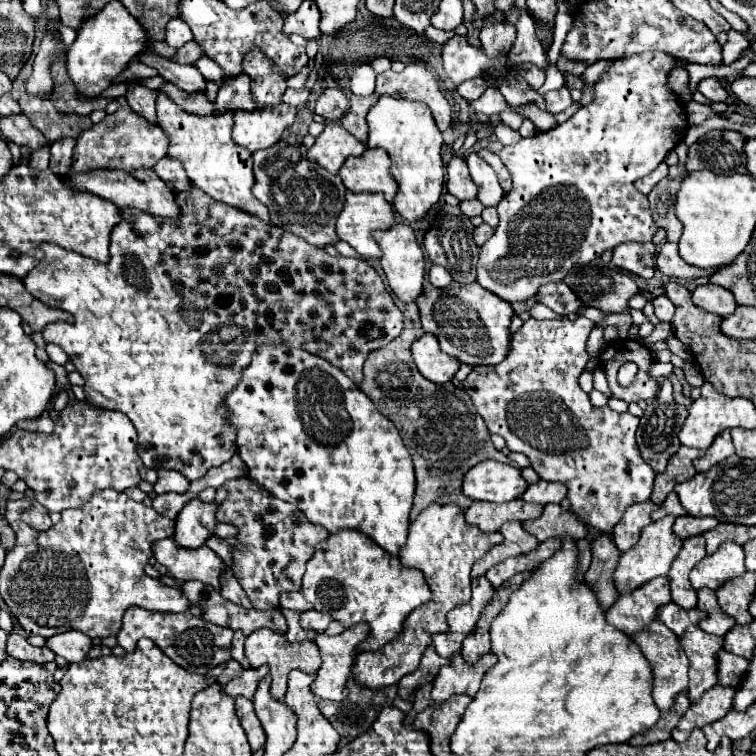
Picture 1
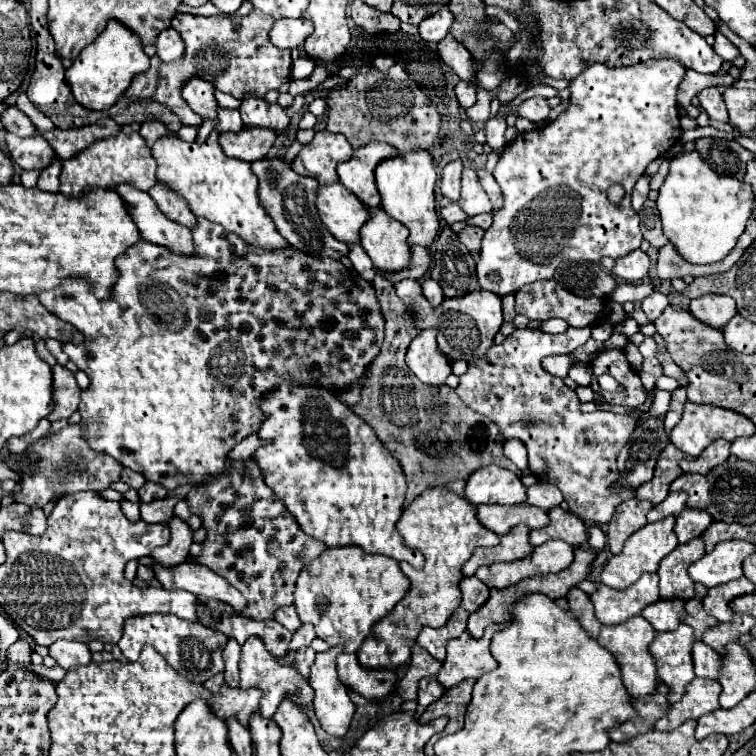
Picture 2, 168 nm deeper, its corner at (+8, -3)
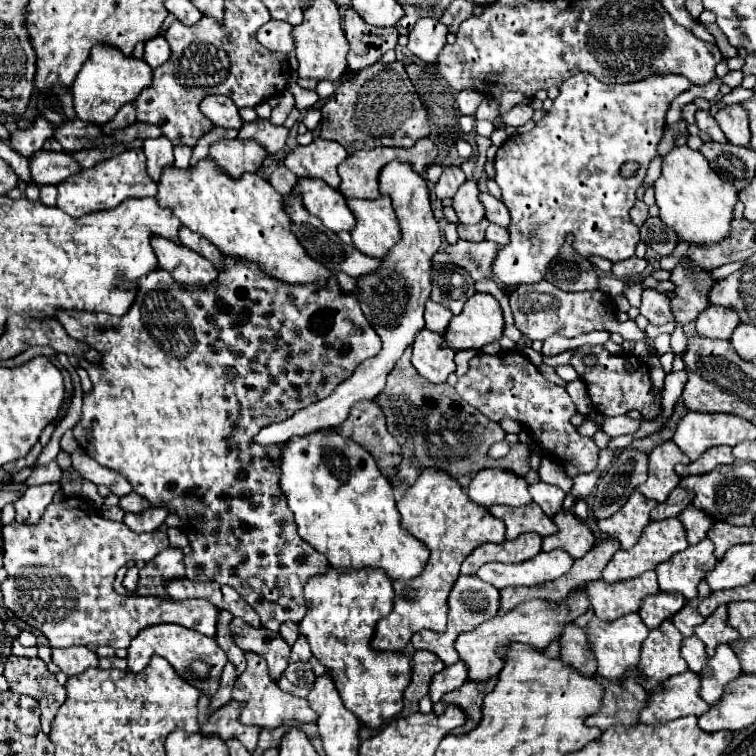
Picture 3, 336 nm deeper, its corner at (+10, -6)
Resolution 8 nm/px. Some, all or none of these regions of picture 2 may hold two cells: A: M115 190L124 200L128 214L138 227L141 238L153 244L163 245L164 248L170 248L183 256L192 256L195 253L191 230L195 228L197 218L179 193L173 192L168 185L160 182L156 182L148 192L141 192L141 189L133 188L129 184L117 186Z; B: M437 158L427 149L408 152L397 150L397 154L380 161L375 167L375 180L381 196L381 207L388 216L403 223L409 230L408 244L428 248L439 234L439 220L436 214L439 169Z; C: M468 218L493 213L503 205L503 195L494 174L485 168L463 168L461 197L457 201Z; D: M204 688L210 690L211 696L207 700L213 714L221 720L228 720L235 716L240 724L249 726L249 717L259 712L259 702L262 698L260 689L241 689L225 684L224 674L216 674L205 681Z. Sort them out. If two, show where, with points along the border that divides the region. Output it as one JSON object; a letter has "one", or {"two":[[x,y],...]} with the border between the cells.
{"A":{"two":[[148,192],[148,195],[165,215],[178,223],[185,224],[191,229]]},"B":"one","C":{"two":[[477,169],[477,178],[493,210]]},"D":"one"}

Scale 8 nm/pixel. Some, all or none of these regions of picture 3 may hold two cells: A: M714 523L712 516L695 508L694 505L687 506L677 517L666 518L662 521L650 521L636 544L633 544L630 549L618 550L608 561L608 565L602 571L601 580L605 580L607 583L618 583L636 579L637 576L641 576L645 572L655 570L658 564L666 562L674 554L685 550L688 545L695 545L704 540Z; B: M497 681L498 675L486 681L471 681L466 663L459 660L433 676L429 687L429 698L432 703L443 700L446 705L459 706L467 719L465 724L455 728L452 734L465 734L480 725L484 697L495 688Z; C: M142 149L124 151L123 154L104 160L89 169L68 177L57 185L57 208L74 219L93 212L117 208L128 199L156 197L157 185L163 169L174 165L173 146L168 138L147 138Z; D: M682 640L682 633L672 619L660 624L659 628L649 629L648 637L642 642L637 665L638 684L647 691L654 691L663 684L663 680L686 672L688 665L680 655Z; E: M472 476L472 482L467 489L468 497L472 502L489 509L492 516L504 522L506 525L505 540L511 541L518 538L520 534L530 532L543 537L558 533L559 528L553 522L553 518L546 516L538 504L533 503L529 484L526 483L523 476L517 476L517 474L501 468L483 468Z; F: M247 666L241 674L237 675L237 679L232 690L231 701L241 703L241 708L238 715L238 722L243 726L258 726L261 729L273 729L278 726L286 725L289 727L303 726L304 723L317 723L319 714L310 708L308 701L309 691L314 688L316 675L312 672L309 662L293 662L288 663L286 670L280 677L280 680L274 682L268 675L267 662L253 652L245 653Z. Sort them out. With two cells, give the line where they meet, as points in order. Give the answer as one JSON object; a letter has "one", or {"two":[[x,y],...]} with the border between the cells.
{"A":{"two":[[677,517],[685,529],[689,544]]},"B":{"two":[[468,678],[459,687],[447,692],[441,699]]},"C":{"two":[[141,149],[146,158],[147,175],[156,185]]},"D":"one","E":{"two":[[532,503],[518,506],[494,504],[488,508]]},"F":{"two":[[278,683],[285,691],[304,699]]}}

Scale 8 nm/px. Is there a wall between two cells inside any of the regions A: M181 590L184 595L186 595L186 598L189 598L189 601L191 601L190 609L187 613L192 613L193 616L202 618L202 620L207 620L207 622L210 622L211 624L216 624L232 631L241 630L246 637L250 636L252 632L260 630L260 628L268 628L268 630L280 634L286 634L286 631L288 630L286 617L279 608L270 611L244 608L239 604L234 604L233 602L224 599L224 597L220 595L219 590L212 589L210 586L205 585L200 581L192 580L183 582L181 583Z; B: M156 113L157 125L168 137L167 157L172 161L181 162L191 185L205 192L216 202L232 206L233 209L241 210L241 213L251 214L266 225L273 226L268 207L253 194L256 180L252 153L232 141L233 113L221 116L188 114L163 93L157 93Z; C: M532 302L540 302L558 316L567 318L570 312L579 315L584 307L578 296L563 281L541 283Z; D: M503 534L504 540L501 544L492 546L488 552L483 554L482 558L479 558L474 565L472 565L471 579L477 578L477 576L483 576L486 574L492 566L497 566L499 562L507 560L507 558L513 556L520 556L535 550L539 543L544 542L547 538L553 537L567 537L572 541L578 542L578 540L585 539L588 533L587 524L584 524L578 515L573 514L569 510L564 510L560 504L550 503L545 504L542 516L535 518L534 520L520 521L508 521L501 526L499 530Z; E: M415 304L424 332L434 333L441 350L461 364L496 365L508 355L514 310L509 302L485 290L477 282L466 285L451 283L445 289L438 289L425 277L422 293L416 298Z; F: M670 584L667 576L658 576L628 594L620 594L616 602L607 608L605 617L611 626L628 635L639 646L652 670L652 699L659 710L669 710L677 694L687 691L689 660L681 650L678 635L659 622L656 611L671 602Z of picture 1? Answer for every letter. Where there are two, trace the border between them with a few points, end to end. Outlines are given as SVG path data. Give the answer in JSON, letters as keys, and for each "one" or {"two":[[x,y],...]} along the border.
{"A":"one","B":"one","C":"one","D":{"two":[[523,523],[522,526],[539,542]]},"E":"one","F":{"two":[[656,620],[650,621],[629,637]]}}

